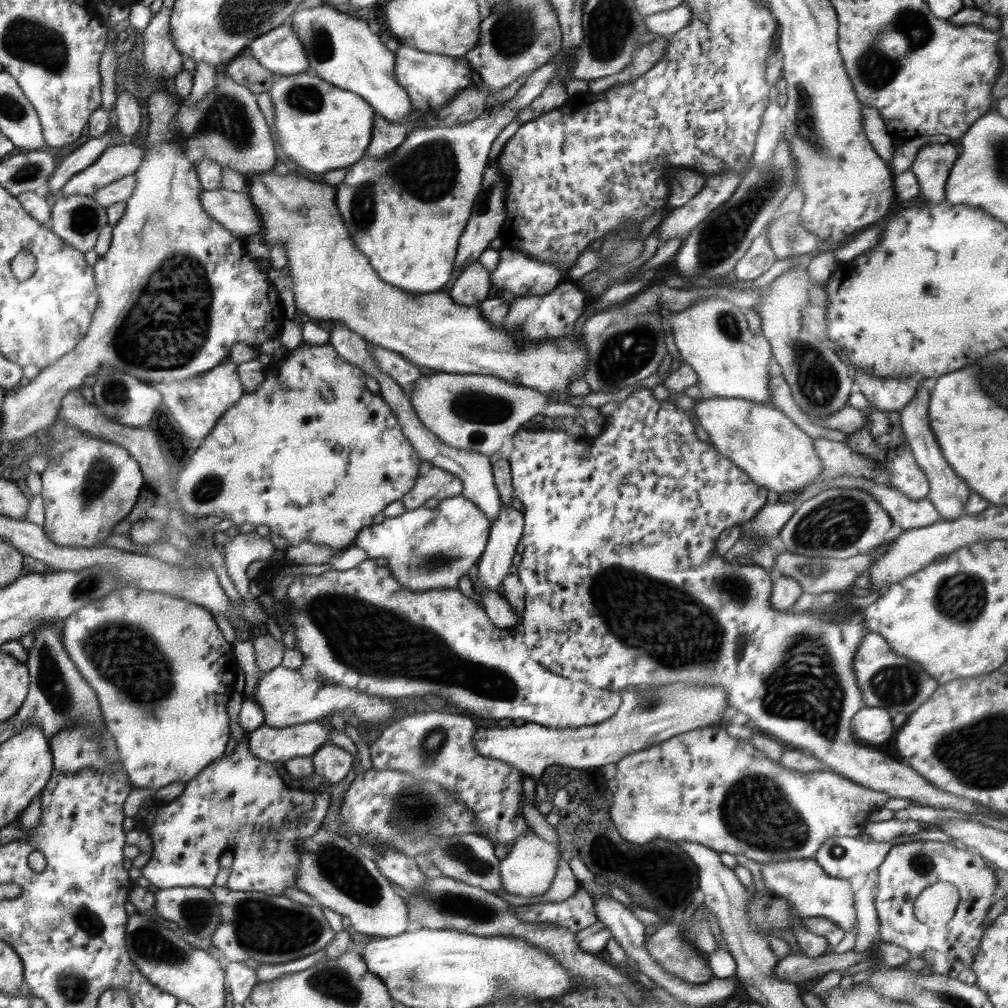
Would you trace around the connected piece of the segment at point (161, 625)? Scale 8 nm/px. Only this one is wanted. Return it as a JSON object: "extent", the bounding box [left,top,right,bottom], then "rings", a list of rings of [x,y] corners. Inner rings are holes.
{"extent":[61,588,239,791],"rings":[[[125,588],[113,591],[105,598],[98,598],[84,608],[78,608],[74,614],[67,616],[61,623],[62,642],[70,660],[75,664],[84,680],[95,690],[102,711],[104,725],[113,735],[119,750],[118,756],[125,774],[135,788],[149,788],[157,791],[162,786],[172,782],[188,783],[203,768],[224,755],[226,744],[230,740],[230,719],[226,707],[228,700],[235,691],[236,673],[239,666],[236,662],[232,644],[230,644],[222,631],[218,629],[213,614],[199,604],[184,600],[161,592],[145,591],[140,589]]]}

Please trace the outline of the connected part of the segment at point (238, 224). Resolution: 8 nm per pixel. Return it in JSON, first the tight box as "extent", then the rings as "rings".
{"extent":[199,189,262,239],"rings":[[[216,189],[202,191],[199,199],[203,209],[214,219],[217,220],[226,230],[232,233],[232,236],[245,239],[251,234],[261,234],[262,219],[261,214],[255,210],[255,206],[251,203],[251,198],[247,191],[234,192],[230,190]]]}

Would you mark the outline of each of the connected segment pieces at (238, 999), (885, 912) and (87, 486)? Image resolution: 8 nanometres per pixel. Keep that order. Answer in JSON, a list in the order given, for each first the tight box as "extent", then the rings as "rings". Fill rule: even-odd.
[{"extent":[222,960,260,1004],"rings":[[[223,960],[222,966],[226,972],[225,982],[228,983],[228,988],[230,988],[233,1004],[243,1004],[250,996],[254,985],[260,982],[256,972],[240,962]]]},{"extent":[875,841,1000,985],"rings":[[[913,841],[892,847],[878,868],[878,886],[875,890],[875,903],[879,920],[879,936],[887,943],[904,947],[912,957],[923,958],[932,973],[943,974],[966,984],[974,985],[977,979],[972,971],[974,955],[978,952],[980,941],[984,936],[984,920],[986,920],[992,900],[1000,895],[995,869],[980,856],[970,854],[968,850],[957,848],[954,844],[944,842]],[[946,882],[958,890],[958,906],[954,916],[948,922],[922,922],[916,920],[913,907],[916,898],[932,884]]]},{"extent":[40,418,146,548],"rings":[[[60,418],[54,420],[50,432],[52,432],[54,444],[49,443],[46,446],[48,448],[46,452],[51,459],[47,464],[48,468],[40,474],[41,495],[45,510],[43,531],[58,546],[79,546],[80,548],[105,546],[104,539],[111,534],[118,522],[132,512],[138,495],[146,486],[141,466],[123,446],[90,436],[87,432],[66,425]]]}]

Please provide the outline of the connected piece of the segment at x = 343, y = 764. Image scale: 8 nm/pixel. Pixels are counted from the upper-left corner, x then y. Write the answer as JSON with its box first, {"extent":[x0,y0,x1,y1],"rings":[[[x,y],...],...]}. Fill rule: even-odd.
{"extent":[312,743,353,783],"rings":[[[324,743],[312,756],[313,770],[329,783],[340,782],[351,769],[353,756],[338,745]]]}

